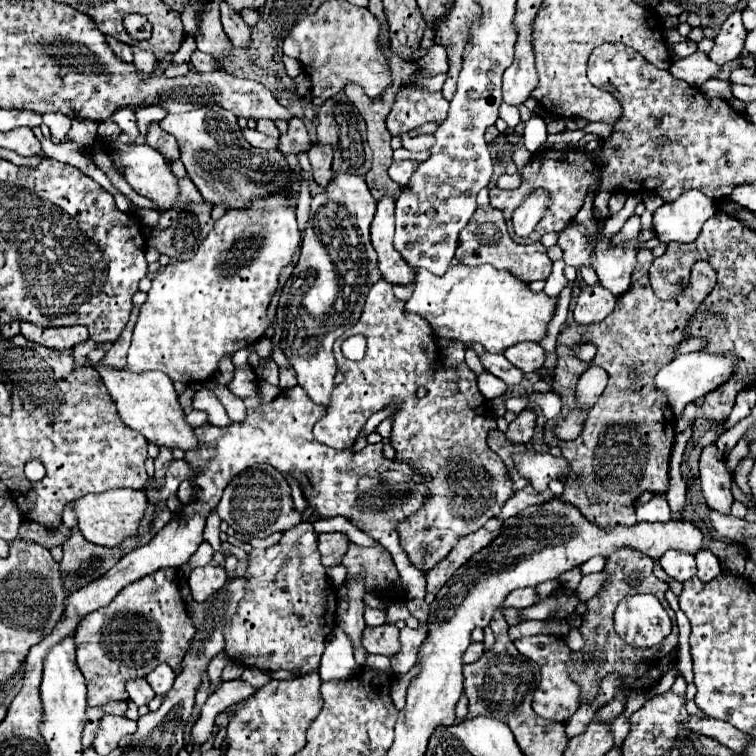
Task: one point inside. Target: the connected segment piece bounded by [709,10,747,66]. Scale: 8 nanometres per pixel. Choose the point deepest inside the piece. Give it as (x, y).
(731, 38)

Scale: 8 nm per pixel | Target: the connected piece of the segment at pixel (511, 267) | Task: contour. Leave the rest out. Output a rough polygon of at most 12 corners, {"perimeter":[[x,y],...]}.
{"perimeter":[[479,206],[459,234],[459,262],[521,282],[547,280],[541,242],[511,240],[503,214]]}

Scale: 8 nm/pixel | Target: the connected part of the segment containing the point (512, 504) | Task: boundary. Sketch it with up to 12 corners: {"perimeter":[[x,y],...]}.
{"perimeter":[[527,484],[515,492],[495,518],[503,522],[527,506],[547,502],[551,492],[537,496]]}

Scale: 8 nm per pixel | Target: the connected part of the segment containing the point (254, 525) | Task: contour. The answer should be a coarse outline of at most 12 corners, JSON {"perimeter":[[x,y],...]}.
{"perimeter":[[269,464],[235,476],[217,512],[267,538],[301,522],[289,482]]}

